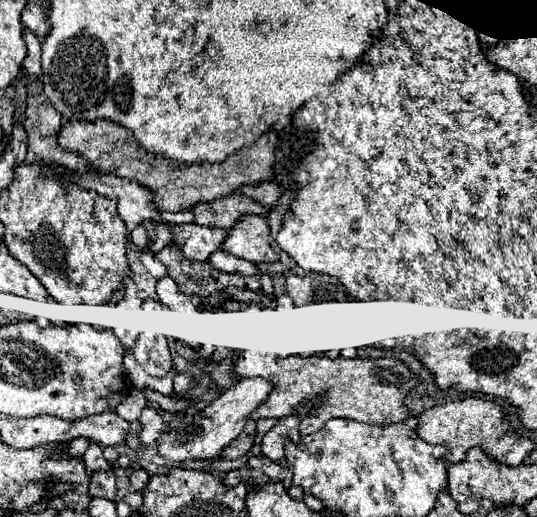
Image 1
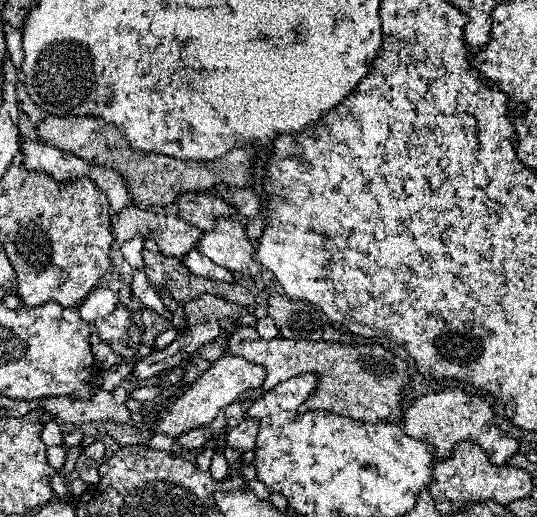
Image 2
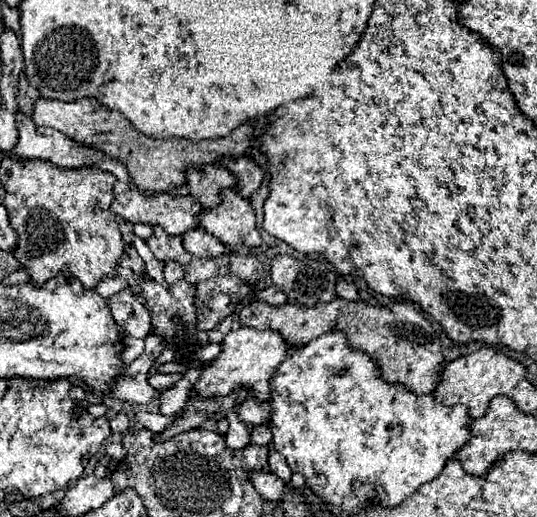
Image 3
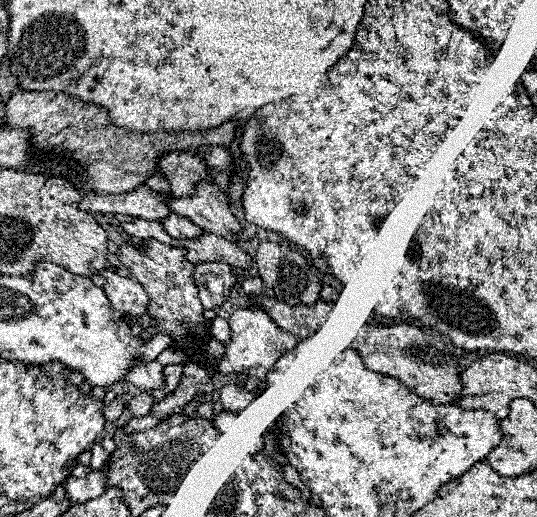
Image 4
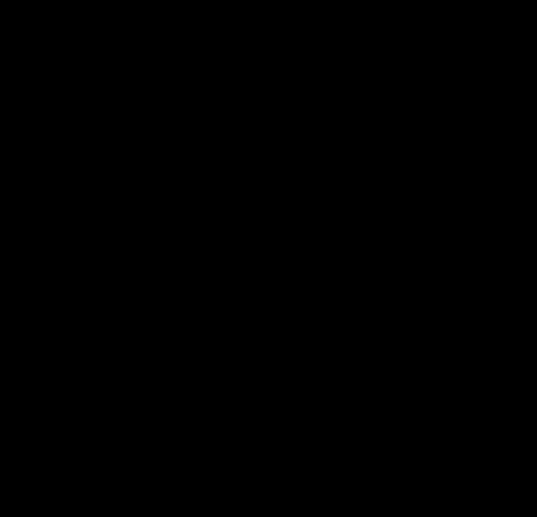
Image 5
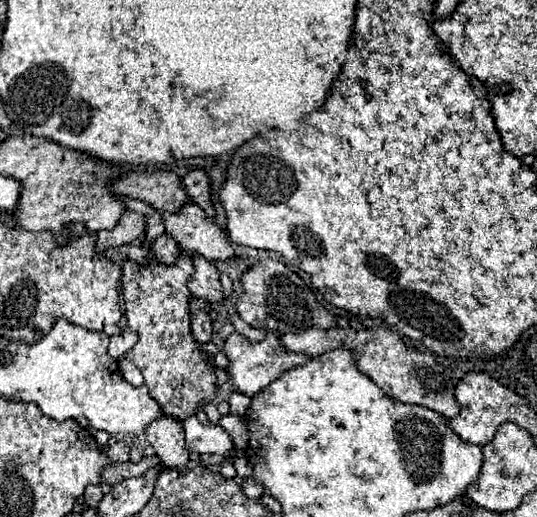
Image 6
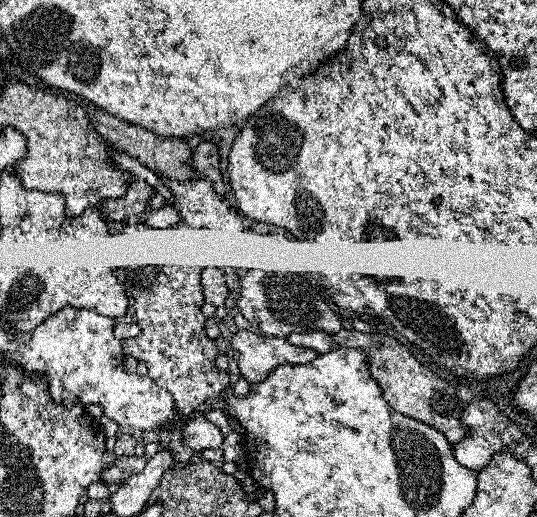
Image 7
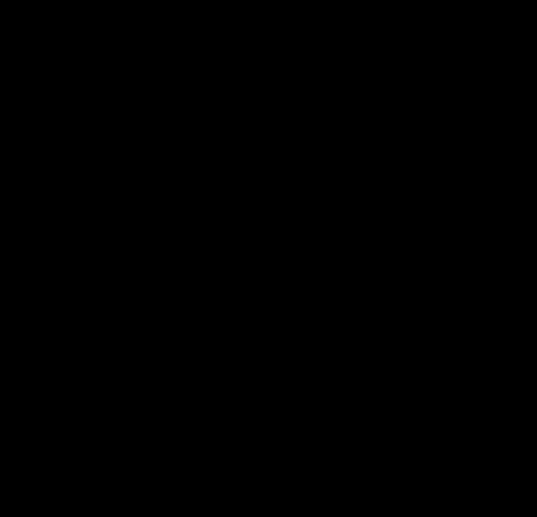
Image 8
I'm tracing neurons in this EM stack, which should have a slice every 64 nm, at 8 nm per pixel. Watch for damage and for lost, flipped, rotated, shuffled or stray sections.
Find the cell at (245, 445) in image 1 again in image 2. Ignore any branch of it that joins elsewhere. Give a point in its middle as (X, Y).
(194, 439)

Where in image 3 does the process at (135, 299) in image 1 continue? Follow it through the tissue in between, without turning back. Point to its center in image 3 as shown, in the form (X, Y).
(111, 285)

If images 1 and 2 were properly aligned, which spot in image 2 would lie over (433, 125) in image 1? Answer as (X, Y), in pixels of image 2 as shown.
(421, 155)

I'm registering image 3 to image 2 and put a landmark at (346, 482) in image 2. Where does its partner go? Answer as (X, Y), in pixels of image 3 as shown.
(370, 458)

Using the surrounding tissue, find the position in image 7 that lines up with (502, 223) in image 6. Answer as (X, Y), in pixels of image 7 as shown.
(517, 199)

